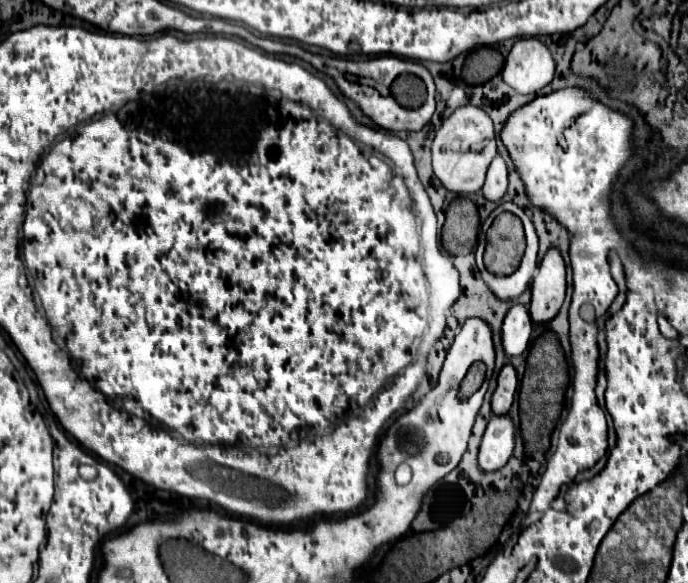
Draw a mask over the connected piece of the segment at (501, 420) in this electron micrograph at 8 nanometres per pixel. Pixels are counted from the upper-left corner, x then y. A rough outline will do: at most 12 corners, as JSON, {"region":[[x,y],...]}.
{"region":[[509,414],[489,420],[479,448],[479,468],[507,464],[517,428]]}

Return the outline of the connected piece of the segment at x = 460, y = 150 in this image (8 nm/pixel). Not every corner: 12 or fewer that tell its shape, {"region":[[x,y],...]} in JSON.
{"region":[[457,108],[433,140],[443,186],[481,190],[497,156],[489,114]]}

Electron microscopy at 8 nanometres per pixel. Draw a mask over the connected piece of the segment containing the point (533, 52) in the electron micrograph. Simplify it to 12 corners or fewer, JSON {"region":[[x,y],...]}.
{"region":[[541,40],[513,44],[501,76],[519,94],[535,94],[555,67]]}

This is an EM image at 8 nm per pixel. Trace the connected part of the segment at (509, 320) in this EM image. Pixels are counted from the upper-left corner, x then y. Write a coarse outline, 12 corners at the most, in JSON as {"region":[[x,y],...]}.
{"region":[[513,304],[503,322],[507,356],[527,350],[531,316]]}

